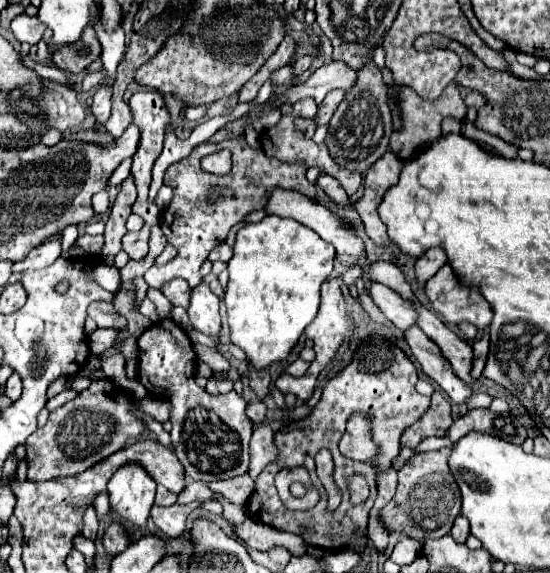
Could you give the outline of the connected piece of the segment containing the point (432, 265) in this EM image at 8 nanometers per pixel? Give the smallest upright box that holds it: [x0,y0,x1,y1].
[415,248,447,284]

